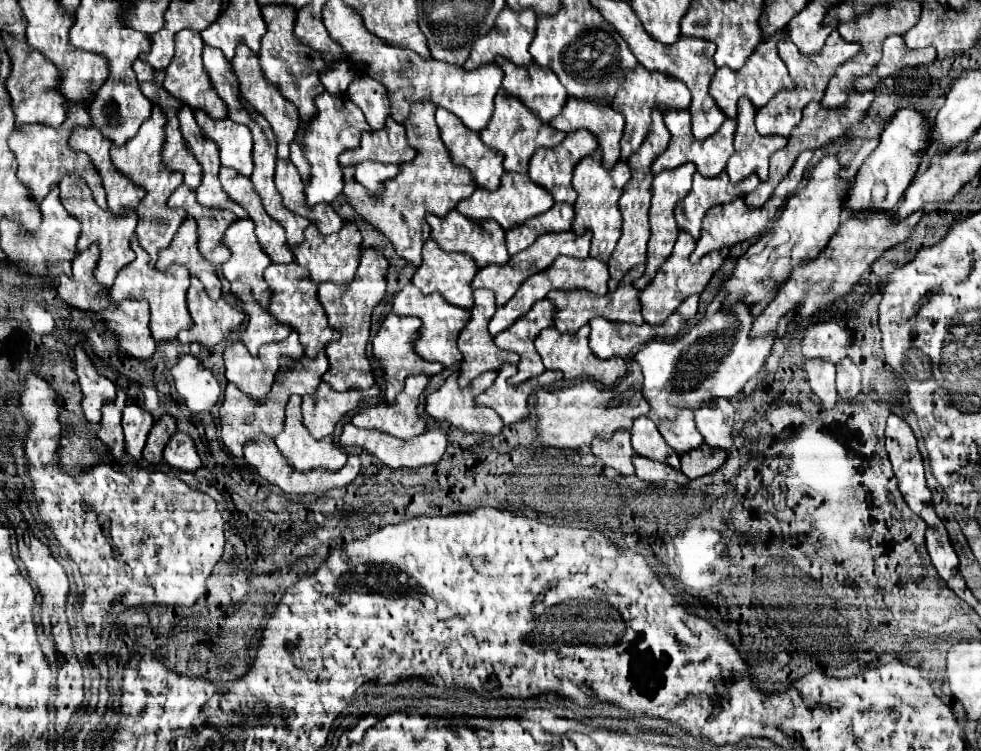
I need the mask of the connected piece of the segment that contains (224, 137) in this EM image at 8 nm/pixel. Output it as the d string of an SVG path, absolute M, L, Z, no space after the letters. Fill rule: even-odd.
M201 110L195 112L195 120L201 132L217 144L221 164L249 178L253 172L253 160L251 160L253 140L249 128L245 128L243 124L235 124L229 118L215 122Z

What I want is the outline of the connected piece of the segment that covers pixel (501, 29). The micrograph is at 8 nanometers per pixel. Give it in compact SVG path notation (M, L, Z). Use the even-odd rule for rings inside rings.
M503 8L495 28L473 44L469 60L473 66L483 66L491 64L497 56L503 56L515 66L529 66L533 62L529 44L535 36L536 22L533 10L511 12L509 8Z

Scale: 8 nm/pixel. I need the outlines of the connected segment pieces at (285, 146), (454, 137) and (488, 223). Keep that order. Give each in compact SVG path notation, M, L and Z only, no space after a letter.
M239 44L237 50L235 50L235 56L231 60L231 68L233 68L233 74L237 76L239 80L239 90L241 90L241 96L243 100L247 100L249 106L253 106L273 128L273 134L275 134L275 140L277 140L277 154L279 158L283 160L289 160L289 144L295 136L295 130L299 128L299 114L297 114L297 108L283 100L283 96L279 94L279 90L265 82L263 78L263 72L261 72L261 66L259 66L259 60L257 60L257 54L253 54L247 46Z
M437 108L437 114L435 114L435 120L437 120L437 126L439 126L439 132L441 132L441 140L443 144L447 146L449 154L451 154L451 160L455 166L463 166L471 172L473 180L475 180L475 186L477 188L485 188L485 190L497 190L499 188L499 180L503 176L503 168L501 168L501 154L499 152L493 152L493 148L487 148L479 134L477 132L469 132L461 120L457 120L457 116L453 116L451 112L447 112L445 108Z
M451 210L445 218L437 218L433 214L427 214L427 222L431 226L431 238L445 252L469 254L477 266L505 264L509 260L509 252L505 248L505 230L499 228L499 224L495 220L469 220L469 218L461 216L459 212Z

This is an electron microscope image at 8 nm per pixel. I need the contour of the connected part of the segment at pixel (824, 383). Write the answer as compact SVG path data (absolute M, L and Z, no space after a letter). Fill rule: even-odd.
M805 360L805 370L809 374L809 384L815 396L819 396L825 410L835 408L839 396L835 390L835 366L827 360Z

